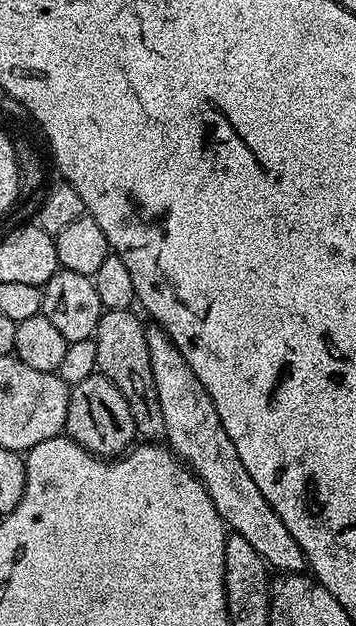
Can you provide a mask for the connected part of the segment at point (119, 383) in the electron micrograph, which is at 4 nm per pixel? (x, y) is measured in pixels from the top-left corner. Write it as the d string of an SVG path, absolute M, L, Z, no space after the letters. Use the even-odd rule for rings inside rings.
M105 309L98 319L94 338L98 351L96 367L110 383L114 383L114 387L118 387L118 391L122 391L122 399L130 403L137 434L145 442L160 443L165 440L166 419L162 419L162 403L158 403L158 387L154 387L150 347L146 347L146 325L140 322L139 316L141 314L132 309Z

